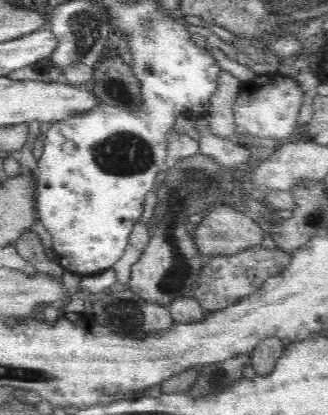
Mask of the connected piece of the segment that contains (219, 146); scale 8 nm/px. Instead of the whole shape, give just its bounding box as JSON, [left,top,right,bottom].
[196,118,251,168]

